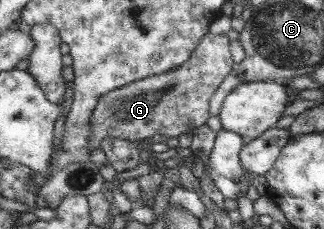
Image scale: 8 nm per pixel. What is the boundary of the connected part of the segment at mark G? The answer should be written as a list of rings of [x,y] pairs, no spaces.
[[[206,34],[184,65],[104,94],[90,116],[90,152],[100,148],[100,143],[108,136],[135,142],[154,134],[166,138],[180,136],[206,125],[211,115],[208,104],[212,94],[236,66],[228,44],[230,40],[226,34]]]

